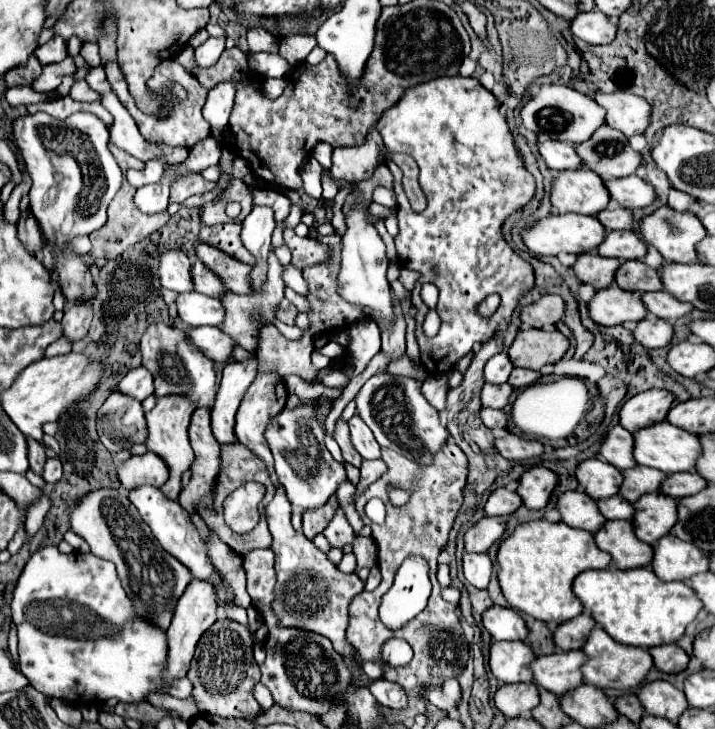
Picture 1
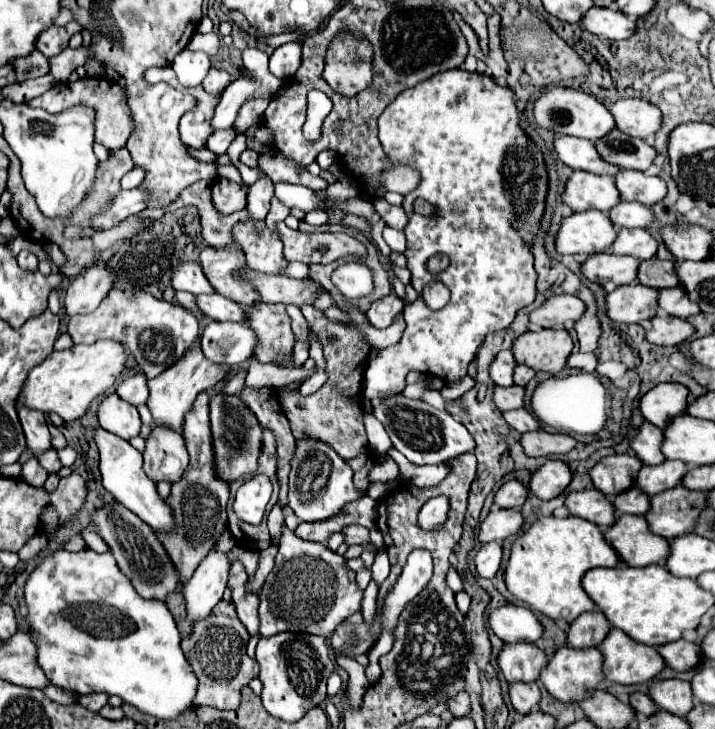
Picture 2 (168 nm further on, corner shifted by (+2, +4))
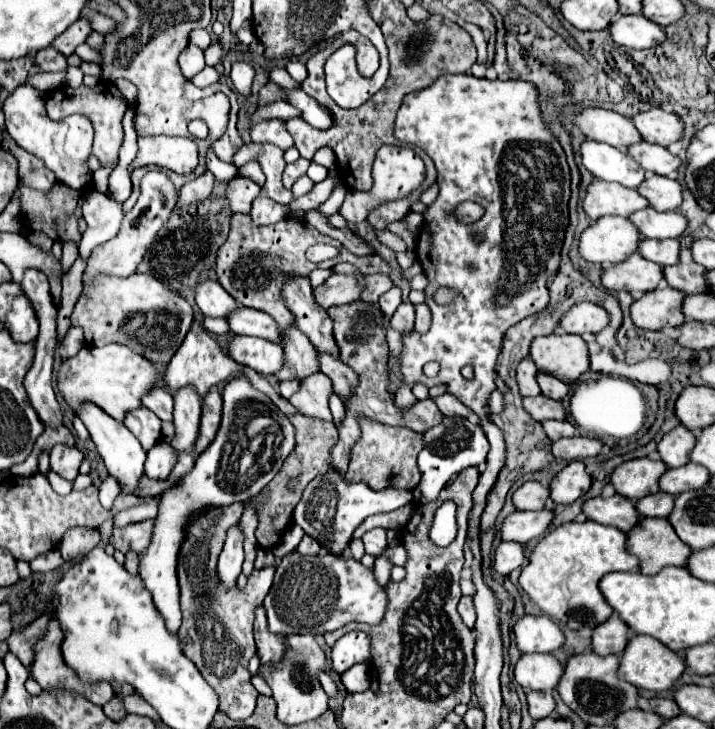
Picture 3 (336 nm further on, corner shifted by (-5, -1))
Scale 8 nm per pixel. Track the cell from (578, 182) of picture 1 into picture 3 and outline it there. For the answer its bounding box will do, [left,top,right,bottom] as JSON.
[582,178,650,220]

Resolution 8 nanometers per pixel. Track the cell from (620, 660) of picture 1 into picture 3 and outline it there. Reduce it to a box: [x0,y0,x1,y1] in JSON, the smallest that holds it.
[618,636,686,690]

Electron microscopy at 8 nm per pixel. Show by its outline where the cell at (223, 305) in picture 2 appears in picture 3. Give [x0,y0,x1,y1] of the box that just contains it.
[228,306,282,344]

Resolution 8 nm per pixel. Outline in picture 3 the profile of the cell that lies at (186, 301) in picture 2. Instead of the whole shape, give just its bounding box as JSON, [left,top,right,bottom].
[204,318,230,334]

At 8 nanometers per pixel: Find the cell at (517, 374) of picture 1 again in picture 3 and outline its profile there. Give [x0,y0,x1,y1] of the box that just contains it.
[538,374,570,400]

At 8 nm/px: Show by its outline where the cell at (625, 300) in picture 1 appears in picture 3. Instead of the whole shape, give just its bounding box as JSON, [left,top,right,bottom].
[632,286,686,330]

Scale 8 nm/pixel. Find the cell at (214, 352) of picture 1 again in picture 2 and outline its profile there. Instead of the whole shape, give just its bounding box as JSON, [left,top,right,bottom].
[201,321,255,367]

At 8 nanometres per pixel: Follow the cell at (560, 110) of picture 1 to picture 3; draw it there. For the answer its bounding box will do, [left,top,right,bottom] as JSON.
[574,108,642,148]

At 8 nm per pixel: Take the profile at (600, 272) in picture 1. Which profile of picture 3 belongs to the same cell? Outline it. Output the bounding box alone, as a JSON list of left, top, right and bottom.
[602,252,664,292]

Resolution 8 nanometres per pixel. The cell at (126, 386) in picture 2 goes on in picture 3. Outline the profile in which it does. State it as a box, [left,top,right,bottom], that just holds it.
[144,388,174,422]

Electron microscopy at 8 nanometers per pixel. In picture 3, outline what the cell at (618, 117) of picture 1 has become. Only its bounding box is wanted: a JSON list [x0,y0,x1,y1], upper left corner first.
[632,108,684,146]

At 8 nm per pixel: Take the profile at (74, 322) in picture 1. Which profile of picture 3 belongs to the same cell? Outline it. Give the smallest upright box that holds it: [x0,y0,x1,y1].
[84,170,178,278]

